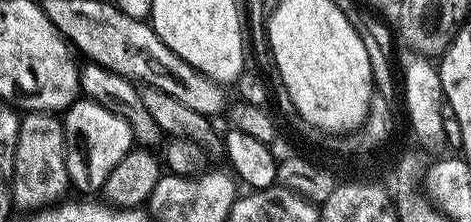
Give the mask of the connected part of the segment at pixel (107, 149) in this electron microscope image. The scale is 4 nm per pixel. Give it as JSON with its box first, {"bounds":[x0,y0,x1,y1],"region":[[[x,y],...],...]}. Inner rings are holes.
{"bounds":[63,98,135,194],"region":[[[78,98],[63,113],[67,174],[69,183],[81,194],[97,194],[104,189],[107,178],[127,153],[135,147],[132,125],[119,113],[88,98]]]}

